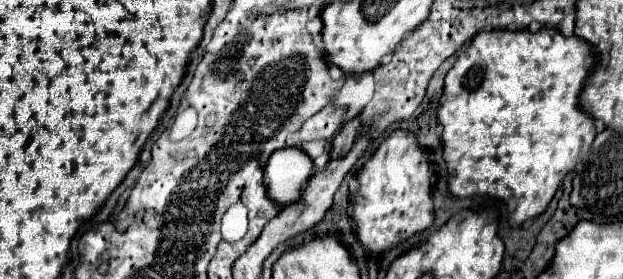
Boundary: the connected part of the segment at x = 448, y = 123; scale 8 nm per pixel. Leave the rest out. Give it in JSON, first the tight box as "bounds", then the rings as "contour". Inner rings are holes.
{"bounds":[438,28,596,228],"contour":[[[540,28],[536,32],[492,30],[476,34],[470,48],[460,54],[446,74],[438,104],[450,196],[492,196],[502,200],[508,208],[508,222],[512,228],[528,218],[540,216],[548,208],[564,176],[588,154],[594,142],[594,120],[578,108],[578,96],[594,62],[596,58],[588,42],[576,36],[566,38],[556,28]]]}

